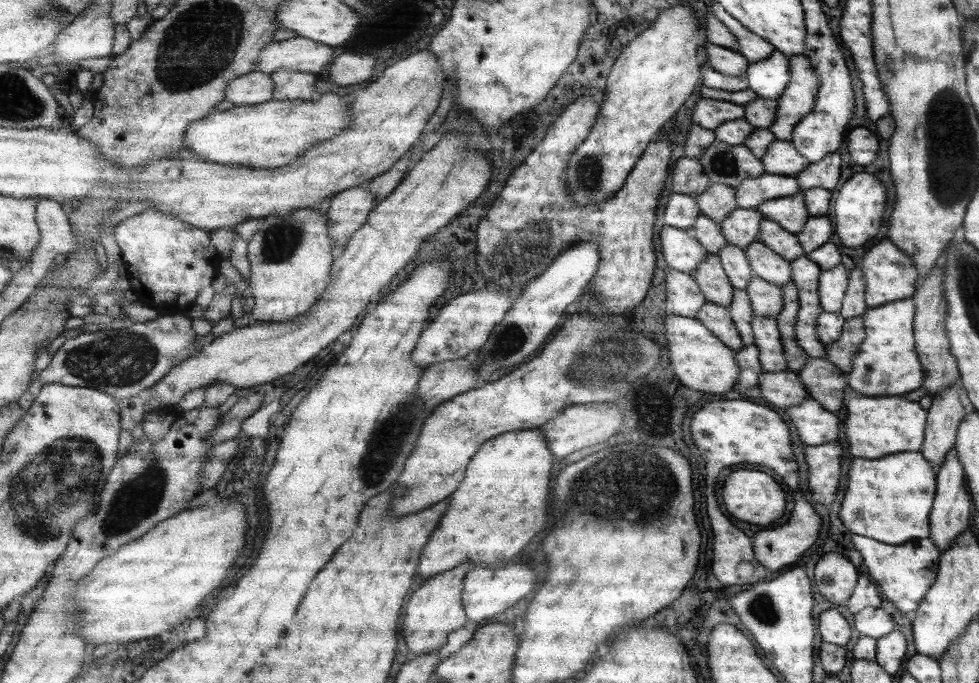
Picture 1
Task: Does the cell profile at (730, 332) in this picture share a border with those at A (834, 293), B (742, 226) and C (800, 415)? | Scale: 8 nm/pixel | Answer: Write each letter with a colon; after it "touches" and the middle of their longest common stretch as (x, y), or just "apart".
A: apart
B: apart
C: apart

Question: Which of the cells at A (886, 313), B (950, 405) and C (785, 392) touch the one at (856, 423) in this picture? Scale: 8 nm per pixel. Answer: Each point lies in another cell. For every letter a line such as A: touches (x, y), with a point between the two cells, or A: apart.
A: touches (877, 396)
B: touches (923, 431)
C: apart

